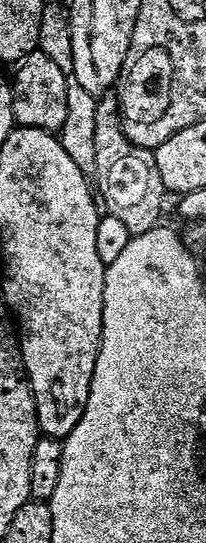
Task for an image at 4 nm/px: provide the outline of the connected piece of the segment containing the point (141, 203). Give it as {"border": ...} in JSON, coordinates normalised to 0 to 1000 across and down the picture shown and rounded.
{"border":[[[568,160],[529,162],[466,182],[466,313],[451,330],[490,381],[544,401],[602,409],[636,435],[733,427],[772,411],[767,396],[786,390],[786,361],[811,359],[806,344],[757,306],[748,274],[680,269],[641,262],[621,247],[602,247]]]}

